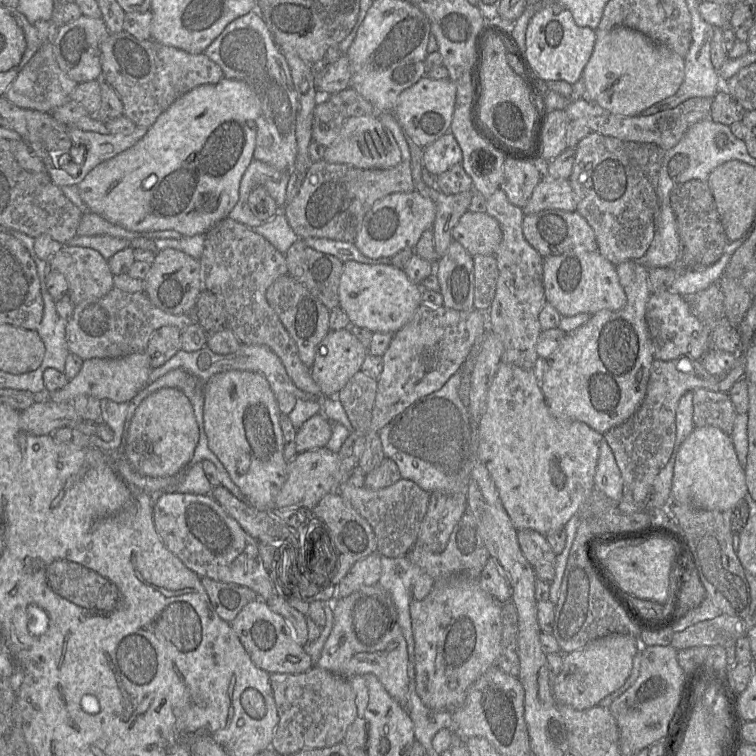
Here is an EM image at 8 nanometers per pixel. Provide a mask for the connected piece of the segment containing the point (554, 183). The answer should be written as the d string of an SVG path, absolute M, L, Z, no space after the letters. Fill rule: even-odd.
M543 177L522 210L525 215L550 209L576 211L577 204L578 197L574 193L569 179Z

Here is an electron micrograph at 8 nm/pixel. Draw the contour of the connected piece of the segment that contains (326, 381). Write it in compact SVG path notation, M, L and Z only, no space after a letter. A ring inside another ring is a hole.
M347 328L330 330L317 345L310 368L321 396L336 396L350 378L361 370L367 353L367 348Z

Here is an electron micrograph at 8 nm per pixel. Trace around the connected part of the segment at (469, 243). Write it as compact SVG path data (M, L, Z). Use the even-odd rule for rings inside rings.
M465 212L452 230L452 239L459 242L470 255L495 255L502 241L502 231L498 221L486 212Z

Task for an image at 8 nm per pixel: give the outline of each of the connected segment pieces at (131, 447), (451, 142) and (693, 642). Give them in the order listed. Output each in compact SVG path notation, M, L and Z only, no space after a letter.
M163 388L149 395L136 409L123 454L131 467L144 476L181 476L192 459L199 434L188 398L178 389Z
M450 131L423 148L423 167L435 176L461 160L462 150Z
M721 614L675 632L670 645L677 650L715 645L735 647L736 641L746 635L749 626L749 621L742 618Z

